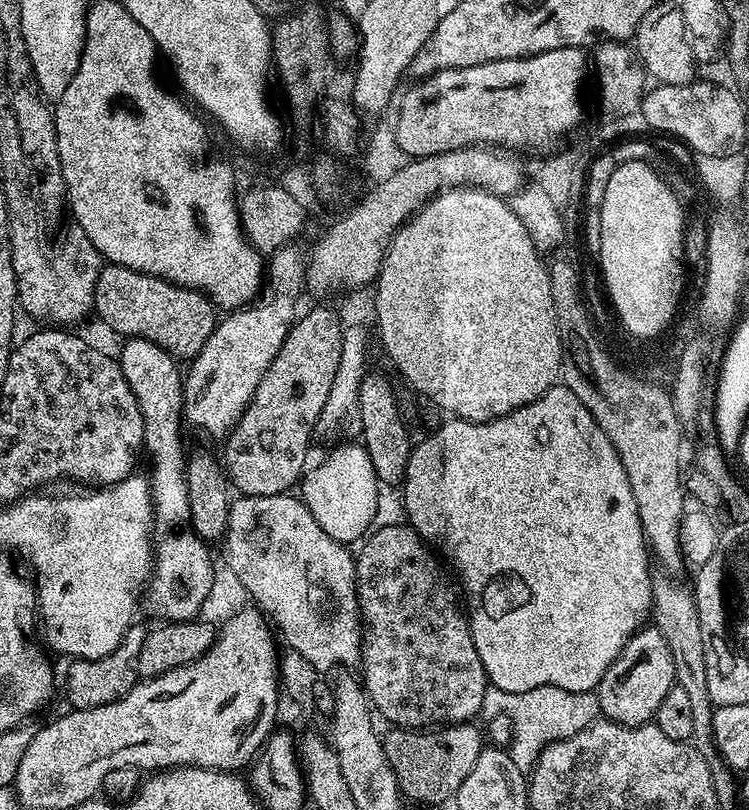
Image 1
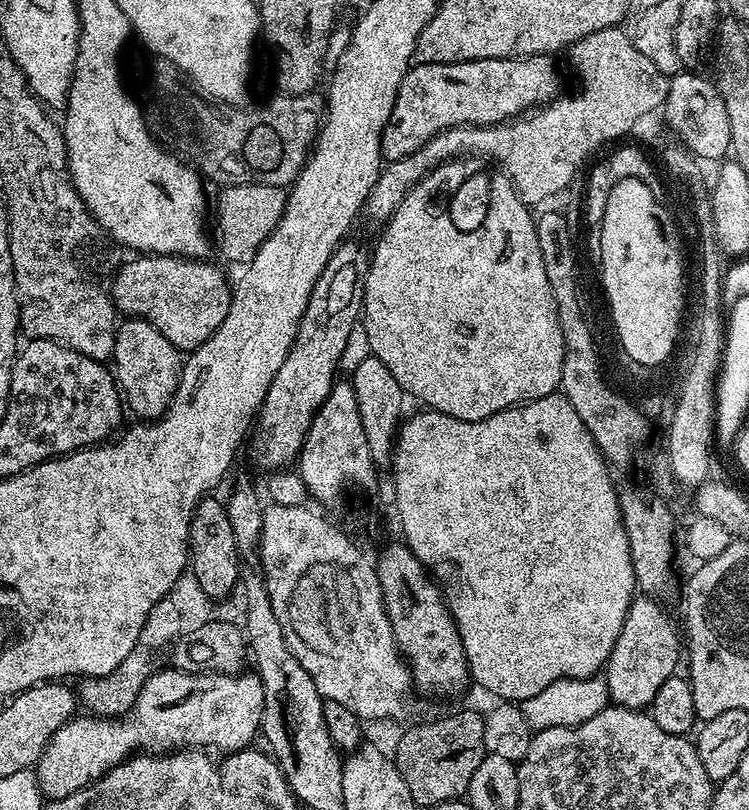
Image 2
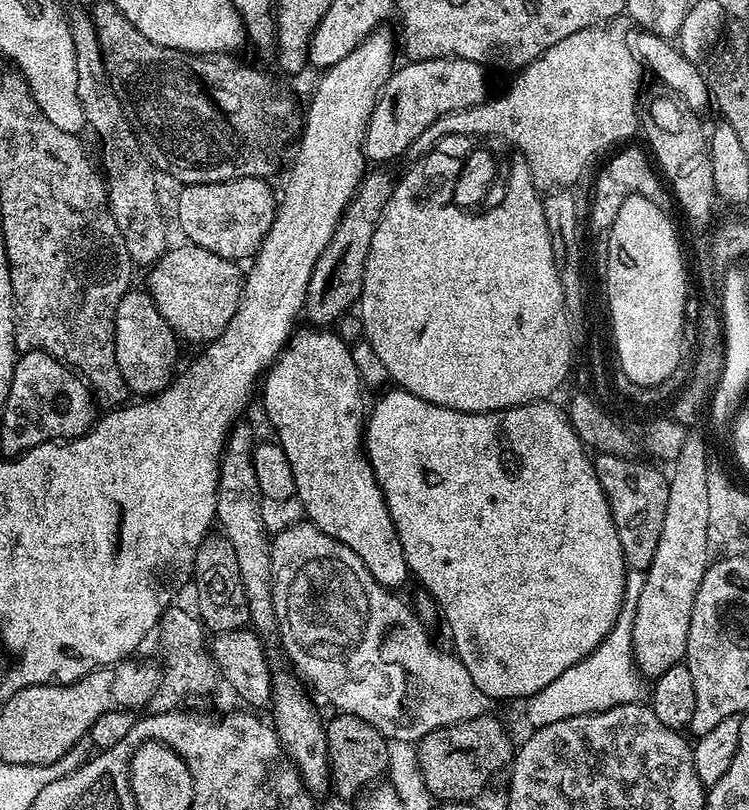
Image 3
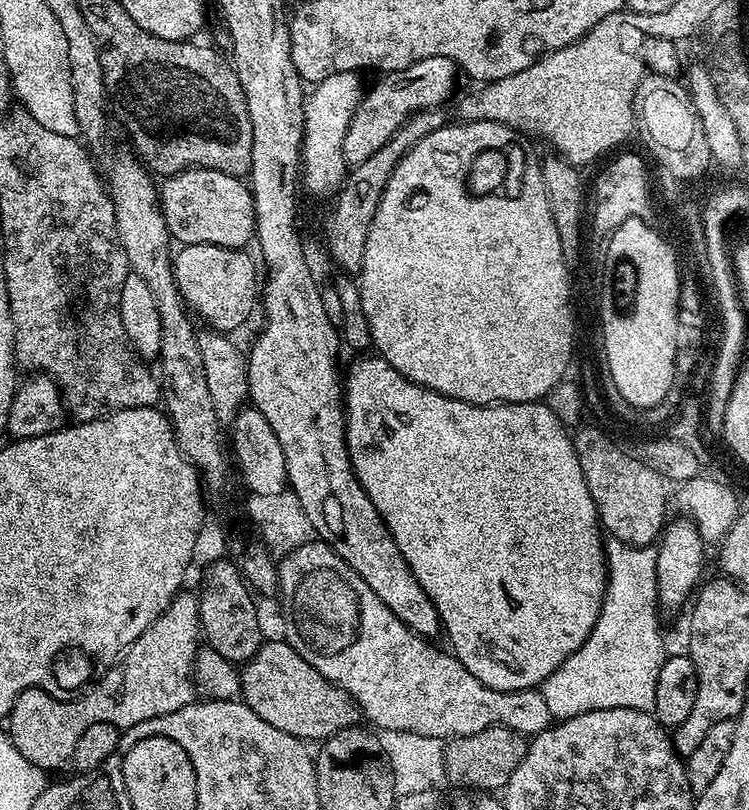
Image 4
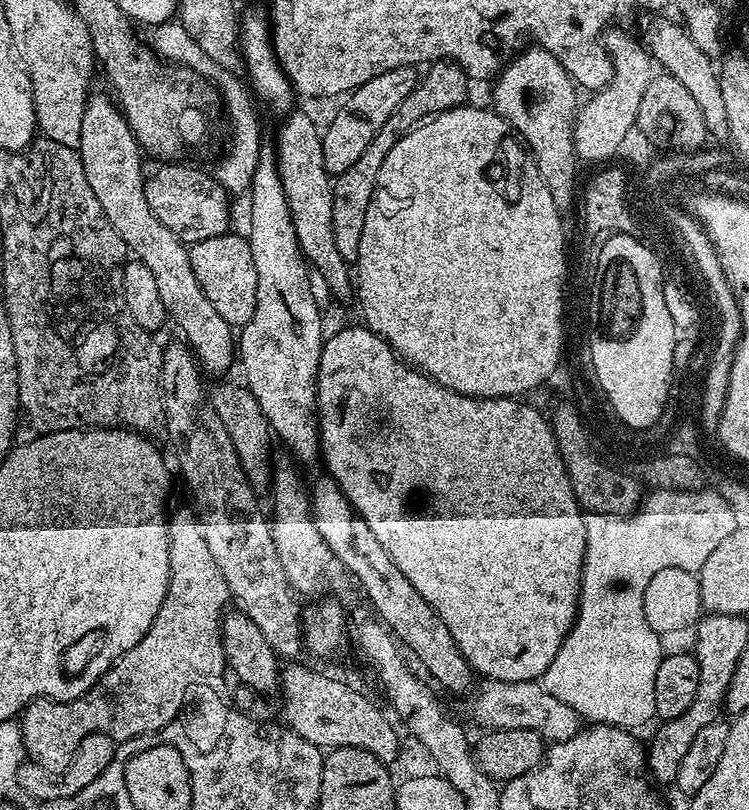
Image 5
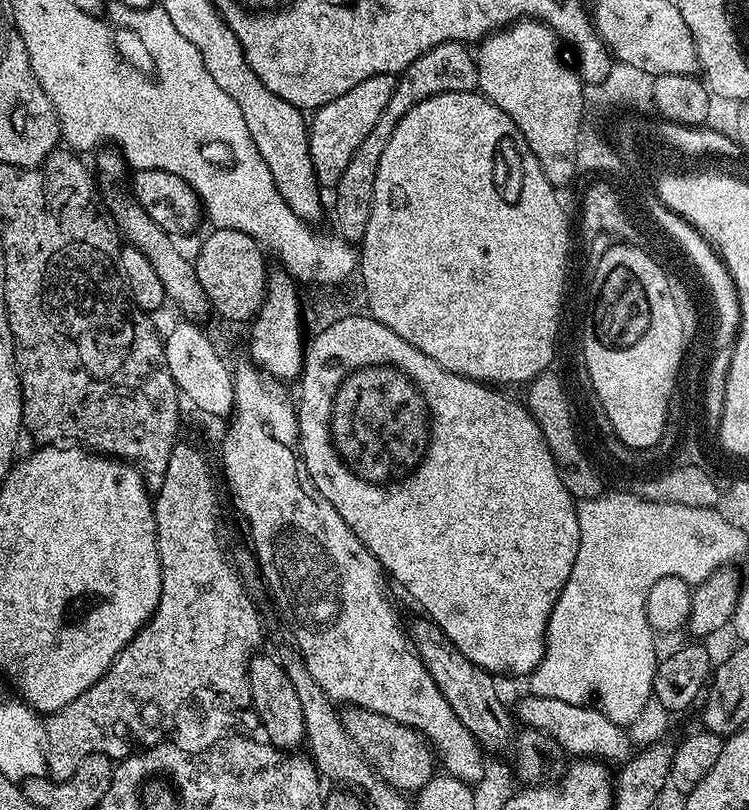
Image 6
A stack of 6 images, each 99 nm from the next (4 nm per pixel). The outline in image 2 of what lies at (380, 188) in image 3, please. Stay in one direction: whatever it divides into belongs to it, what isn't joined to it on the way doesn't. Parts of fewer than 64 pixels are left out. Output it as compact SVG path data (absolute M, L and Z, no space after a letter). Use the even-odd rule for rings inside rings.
M353 238L345 239L334 250L334 254L326 262L322 274L318 274L318 282L314 282L314 290L310 294L310 302L306 302L306 310L300 319L298 334L292 343L290 354L278 374L274 374L274 382L266 390L264 405L258 413L258 427L252 440L252 460L260 468L267 470L284 470L297 463L304 445L306 434L312 425L316 412L326 402L332 392L332 385L337 383L336 372L341 371L340 359L349 341L350 332L354 330L364 311L364 283L368 277L370 263L369 249L364 249Z

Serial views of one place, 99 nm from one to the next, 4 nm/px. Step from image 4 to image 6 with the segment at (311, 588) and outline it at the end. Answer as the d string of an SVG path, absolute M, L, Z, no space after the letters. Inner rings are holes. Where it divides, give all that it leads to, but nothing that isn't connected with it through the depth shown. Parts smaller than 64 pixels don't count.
M531 694L525 695L519 701L519 708L518 720L519 723L521 720L521 725L545 732L558 742L560 749L569 757L623 762L629 759L633 751L634 744L629 733L621 725L610 722L610 718L606 718L606 714L602 714L597 708L562 702L562 698L542 698Z

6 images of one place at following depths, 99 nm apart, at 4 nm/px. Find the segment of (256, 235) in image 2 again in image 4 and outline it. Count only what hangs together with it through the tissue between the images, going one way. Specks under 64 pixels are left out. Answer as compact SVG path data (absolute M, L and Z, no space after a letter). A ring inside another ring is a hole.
M188 168L167 177L159 185L159 205L164 213L166 226L171 239L177 245L217 244L223 248L247 249L253 243L256 234L256 211L251 187L241 177L222 174L222 170L209 168Z

